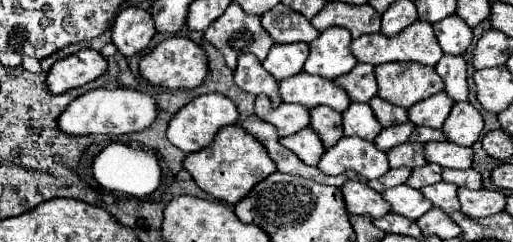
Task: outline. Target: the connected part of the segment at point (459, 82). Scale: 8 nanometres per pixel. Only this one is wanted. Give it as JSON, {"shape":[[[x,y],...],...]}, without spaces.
{"shape":[[[443,54],[435,68],[437,68],[437,74],[445,82],[445,92],[455,102],[465,102],[467,92],[469,92],[467,90],[467,62],[465,62],[465,58]]]}

